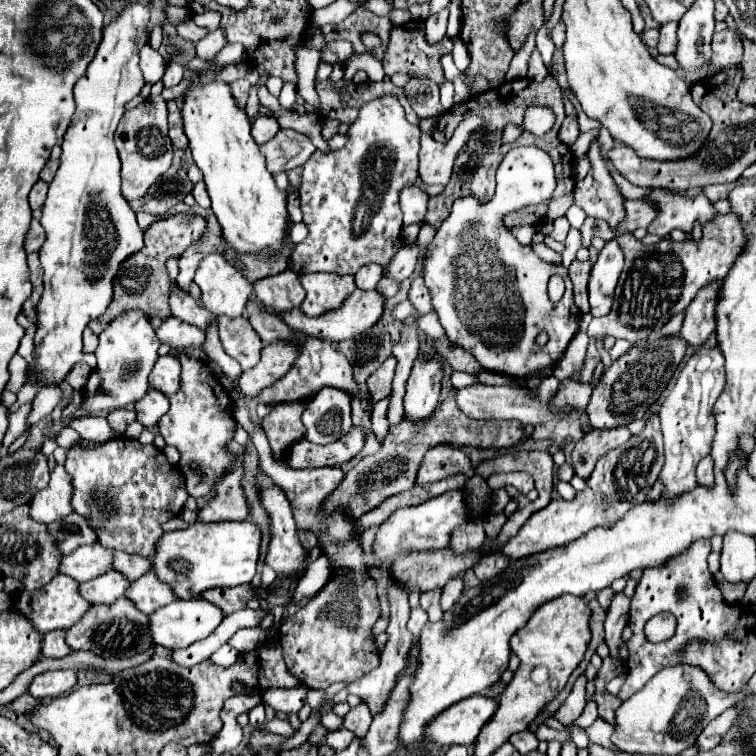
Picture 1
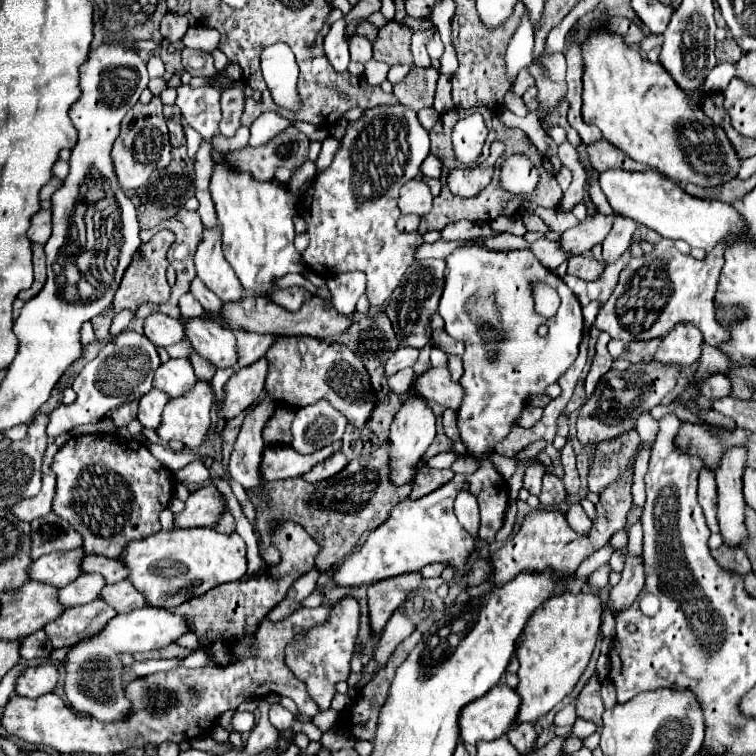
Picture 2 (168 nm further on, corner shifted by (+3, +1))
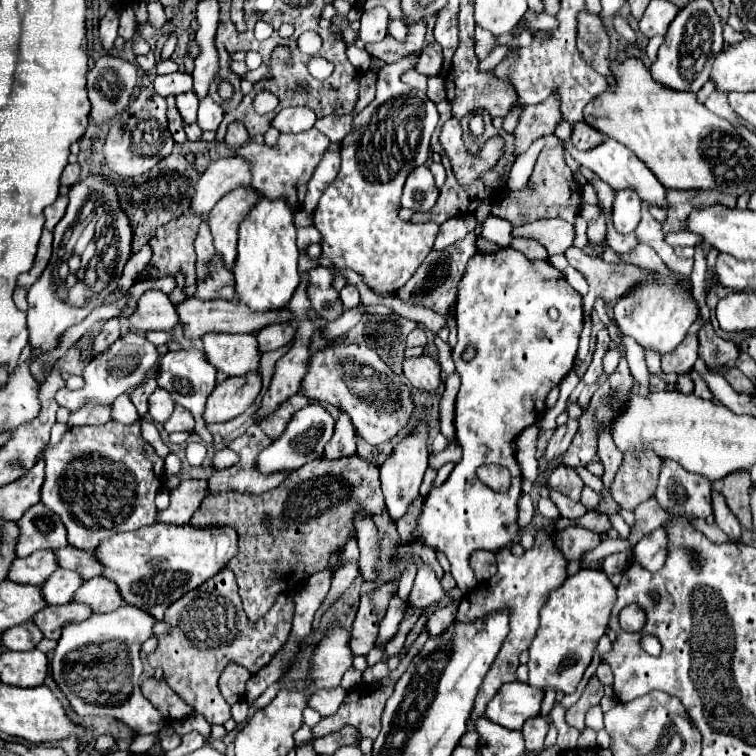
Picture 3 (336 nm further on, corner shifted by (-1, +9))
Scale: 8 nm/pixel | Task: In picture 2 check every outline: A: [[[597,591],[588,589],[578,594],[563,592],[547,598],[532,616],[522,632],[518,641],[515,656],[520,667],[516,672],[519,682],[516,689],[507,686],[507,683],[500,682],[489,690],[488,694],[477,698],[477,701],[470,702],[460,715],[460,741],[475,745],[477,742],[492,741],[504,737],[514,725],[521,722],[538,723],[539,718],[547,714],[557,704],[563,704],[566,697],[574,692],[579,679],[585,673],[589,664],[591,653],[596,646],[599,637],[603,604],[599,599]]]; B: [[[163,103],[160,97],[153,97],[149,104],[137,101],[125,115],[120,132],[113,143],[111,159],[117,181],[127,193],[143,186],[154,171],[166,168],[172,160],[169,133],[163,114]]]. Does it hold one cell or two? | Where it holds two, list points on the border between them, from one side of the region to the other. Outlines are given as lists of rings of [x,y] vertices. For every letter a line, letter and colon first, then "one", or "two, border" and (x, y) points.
A: two, border (516, 689), (520, 696), (520, 706), (516, 714), (517, 723)
B: one

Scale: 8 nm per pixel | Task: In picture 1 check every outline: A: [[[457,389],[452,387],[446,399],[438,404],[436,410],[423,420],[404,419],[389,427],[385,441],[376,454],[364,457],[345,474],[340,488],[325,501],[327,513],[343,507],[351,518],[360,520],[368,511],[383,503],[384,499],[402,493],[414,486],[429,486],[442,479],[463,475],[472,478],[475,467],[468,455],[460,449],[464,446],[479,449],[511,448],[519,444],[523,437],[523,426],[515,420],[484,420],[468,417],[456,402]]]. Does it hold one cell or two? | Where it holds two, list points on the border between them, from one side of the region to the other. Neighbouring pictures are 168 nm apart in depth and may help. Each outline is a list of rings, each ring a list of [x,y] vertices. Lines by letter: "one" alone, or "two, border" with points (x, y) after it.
A: two, border (459, 448), (444, 441), (432, 446), (420, 459), (415, 474), (415, 485)

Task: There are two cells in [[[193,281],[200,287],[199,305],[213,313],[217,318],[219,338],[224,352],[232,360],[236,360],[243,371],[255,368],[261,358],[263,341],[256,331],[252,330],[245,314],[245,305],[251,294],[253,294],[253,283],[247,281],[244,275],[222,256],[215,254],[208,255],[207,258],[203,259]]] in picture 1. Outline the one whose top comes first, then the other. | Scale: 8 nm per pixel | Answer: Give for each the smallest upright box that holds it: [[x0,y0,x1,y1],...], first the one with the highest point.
[[194,255,253,319],[218,314,263,371]]

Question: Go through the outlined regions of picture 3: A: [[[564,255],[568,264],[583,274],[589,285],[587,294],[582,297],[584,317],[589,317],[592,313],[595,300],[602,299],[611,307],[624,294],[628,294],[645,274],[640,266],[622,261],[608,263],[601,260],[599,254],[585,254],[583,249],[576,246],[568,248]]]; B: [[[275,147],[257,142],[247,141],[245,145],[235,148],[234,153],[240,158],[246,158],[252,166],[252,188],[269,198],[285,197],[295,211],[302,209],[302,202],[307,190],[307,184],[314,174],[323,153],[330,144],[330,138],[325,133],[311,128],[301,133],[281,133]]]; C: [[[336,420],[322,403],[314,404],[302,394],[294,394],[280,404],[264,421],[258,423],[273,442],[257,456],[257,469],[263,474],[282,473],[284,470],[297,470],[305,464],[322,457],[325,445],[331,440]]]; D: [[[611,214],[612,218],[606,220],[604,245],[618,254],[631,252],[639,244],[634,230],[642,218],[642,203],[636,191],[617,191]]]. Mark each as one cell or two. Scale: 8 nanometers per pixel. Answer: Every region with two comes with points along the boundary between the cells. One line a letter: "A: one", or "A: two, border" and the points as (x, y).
A: one
B: one
C: two, border (311, 402), (301, 407), (289, 419), (284, 430), (273, 440)
D: two, border (612, 218), (612, 224), (620, 233), (633, 232)

